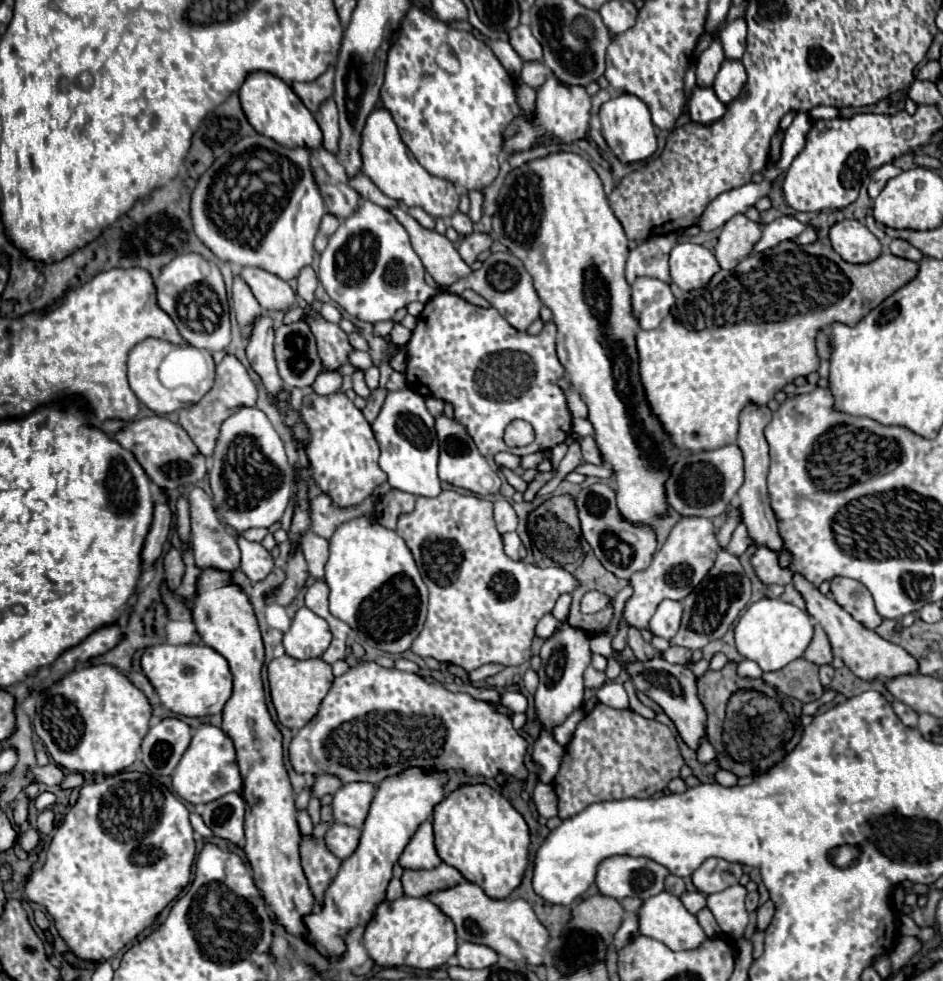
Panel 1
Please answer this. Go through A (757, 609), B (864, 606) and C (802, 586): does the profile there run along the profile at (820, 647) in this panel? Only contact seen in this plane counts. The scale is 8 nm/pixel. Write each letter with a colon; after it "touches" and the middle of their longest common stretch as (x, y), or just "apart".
A: touches (810, 641)
B: apart
C: touches (827, 637)

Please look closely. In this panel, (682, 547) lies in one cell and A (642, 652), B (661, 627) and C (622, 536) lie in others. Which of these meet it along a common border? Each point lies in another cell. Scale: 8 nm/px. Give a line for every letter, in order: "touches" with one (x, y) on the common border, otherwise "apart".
A: touches (635, 628)
B: touches (658, 605)
C: touches (643, 569)

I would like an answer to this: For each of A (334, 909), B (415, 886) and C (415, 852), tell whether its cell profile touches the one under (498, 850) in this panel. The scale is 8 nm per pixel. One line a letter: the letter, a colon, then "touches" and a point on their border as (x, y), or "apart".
A: touches (435, 806)
B: touches (455, 869)
C: touches (434, 841)

